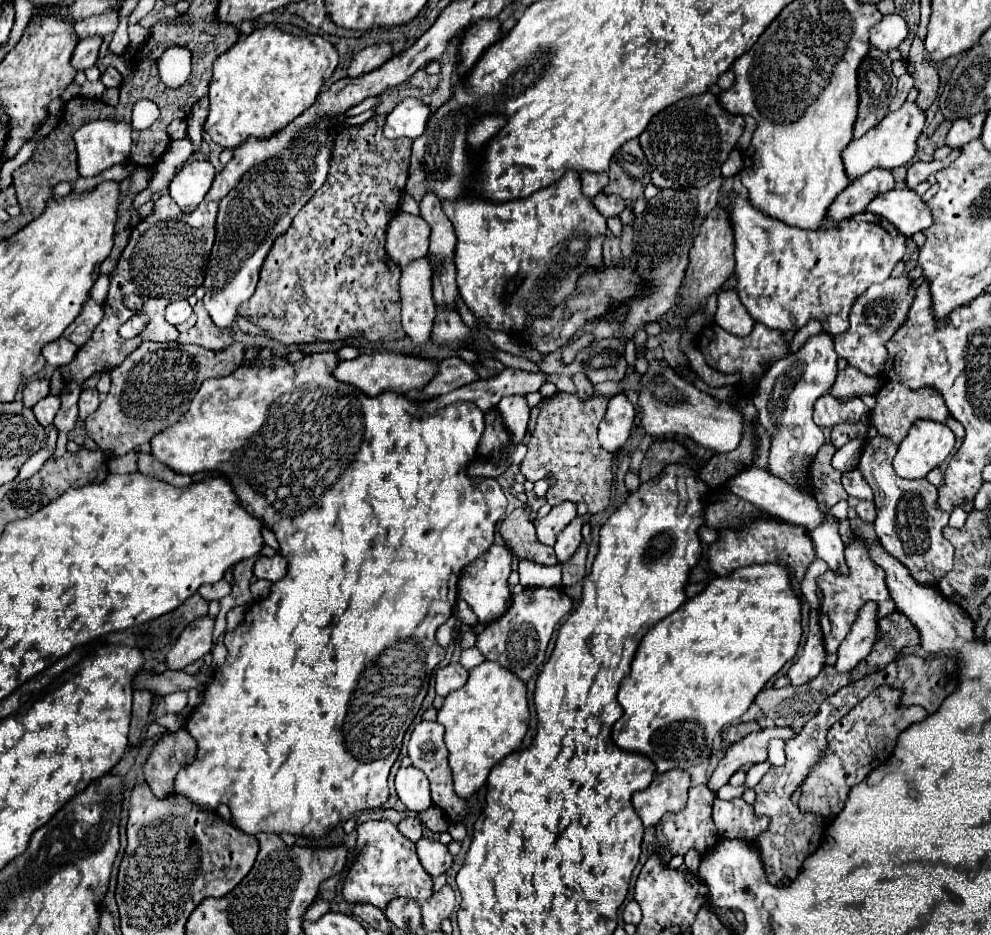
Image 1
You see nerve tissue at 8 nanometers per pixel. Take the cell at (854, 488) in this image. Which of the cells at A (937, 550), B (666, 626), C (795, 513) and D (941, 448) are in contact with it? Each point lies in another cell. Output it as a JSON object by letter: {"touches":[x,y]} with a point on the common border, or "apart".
{"A":{"touches":[866,482]},"B":"apart","C":"apart","D":"apart"}

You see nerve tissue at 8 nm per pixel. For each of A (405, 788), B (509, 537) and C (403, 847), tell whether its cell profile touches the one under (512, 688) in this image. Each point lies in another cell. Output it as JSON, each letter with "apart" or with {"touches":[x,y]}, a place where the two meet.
{"A":"apart","B":"apart","C":"apart"}

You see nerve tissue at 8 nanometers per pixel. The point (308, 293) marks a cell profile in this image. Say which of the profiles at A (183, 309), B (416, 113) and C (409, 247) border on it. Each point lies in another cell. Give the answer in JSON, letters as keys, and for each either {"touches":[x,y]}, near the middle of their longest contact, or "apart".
{"A":"apart","B":{"touches":[392,139]},"C":{"touches":[385,242]}}

